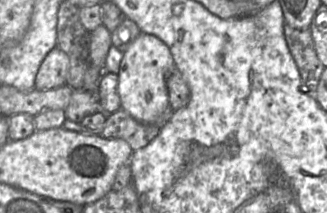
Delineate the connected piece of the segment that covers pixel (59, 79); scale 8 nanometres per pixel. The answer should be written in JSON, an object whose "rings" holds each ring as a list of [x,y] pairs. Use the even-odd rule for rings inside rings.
{"rings":[[[55,47],[40,65],[35,79],[35,89],[49,90],[66,85],[68,72],[68,55],[59,47]]]}

